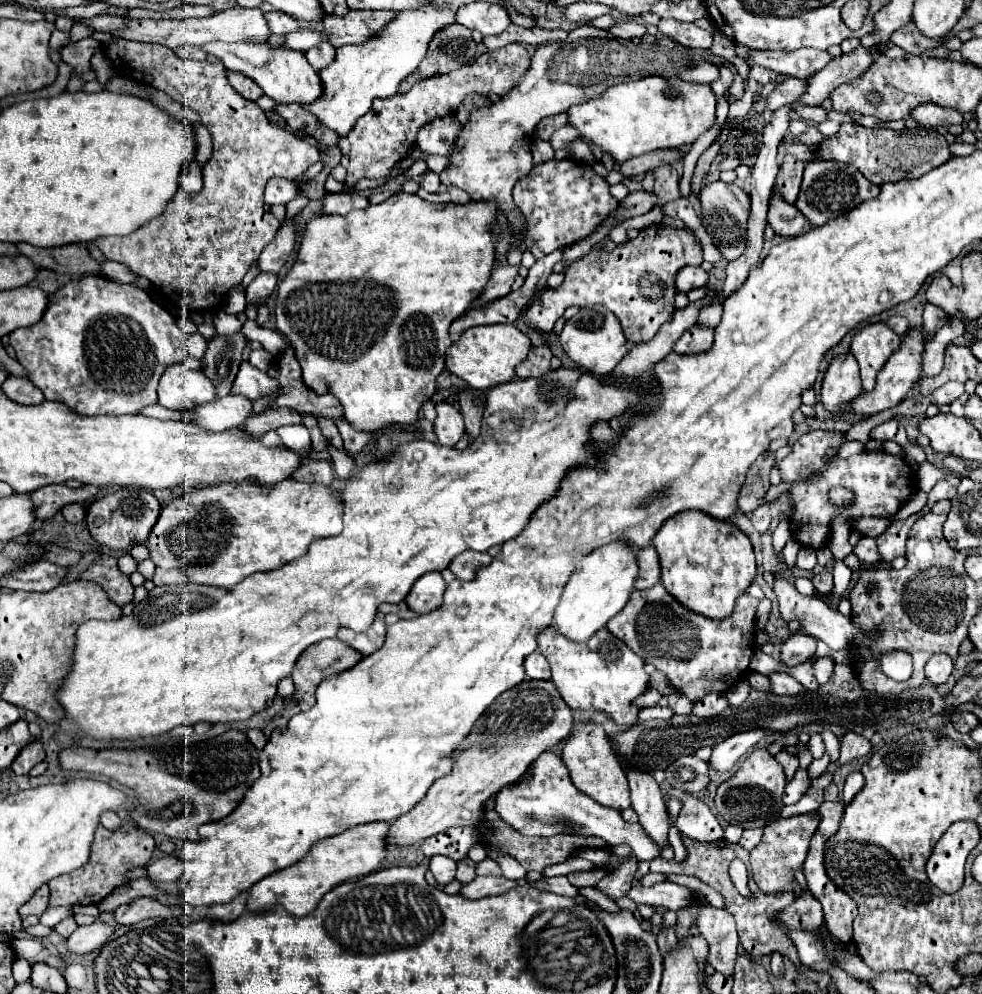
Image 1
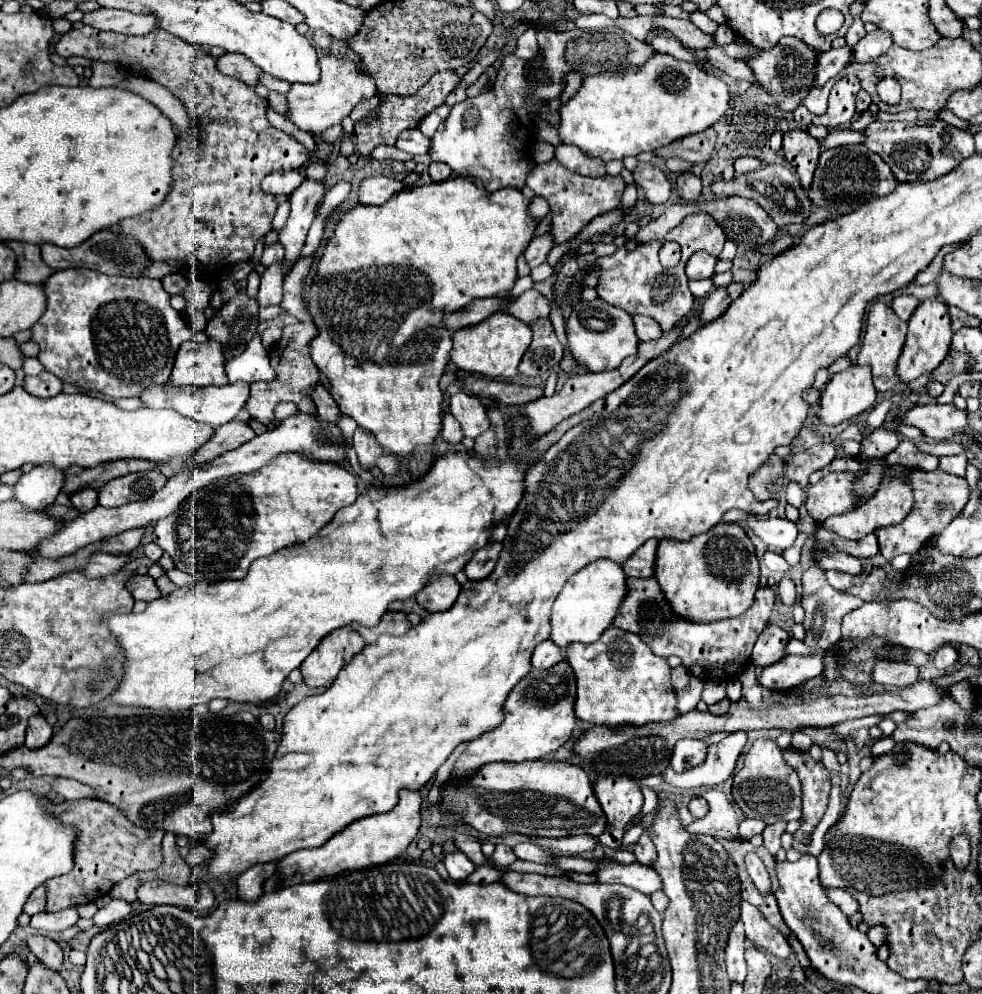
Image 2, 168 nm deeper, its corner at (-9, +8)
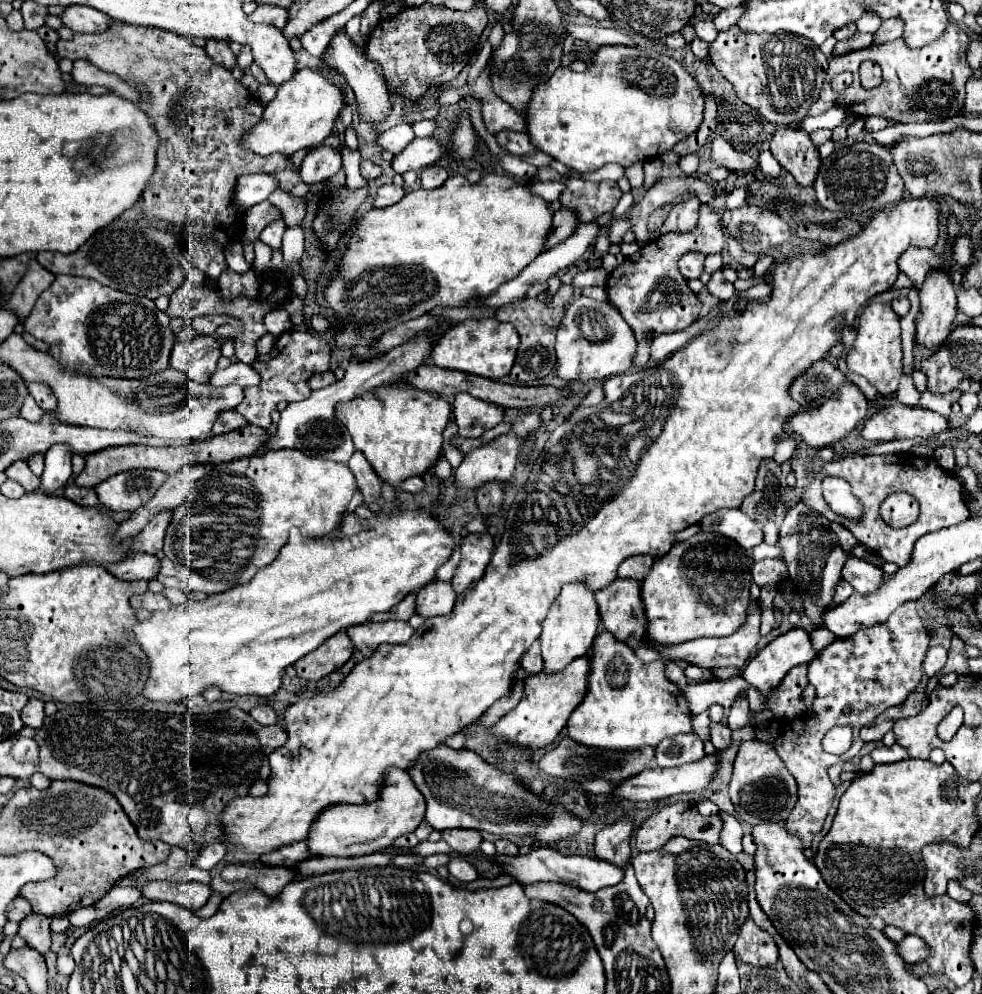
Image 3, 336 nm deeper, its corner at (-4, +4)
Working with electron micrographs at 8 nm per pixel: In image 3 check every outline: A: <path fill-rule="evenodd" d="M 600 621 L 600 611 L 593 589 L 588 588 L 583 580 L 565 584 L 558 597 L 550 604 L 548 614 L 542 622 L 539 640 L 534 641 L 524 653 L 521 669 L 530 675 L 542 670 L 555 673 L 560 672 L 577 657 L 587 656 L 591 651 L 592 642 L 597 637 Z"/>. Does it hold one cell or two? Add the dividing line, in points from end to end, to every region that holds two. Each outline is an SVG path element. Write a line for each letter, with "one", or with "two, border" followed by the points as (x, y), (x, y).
A: two, border (539, 640), (538, 644), (543, 659), (543, 669)

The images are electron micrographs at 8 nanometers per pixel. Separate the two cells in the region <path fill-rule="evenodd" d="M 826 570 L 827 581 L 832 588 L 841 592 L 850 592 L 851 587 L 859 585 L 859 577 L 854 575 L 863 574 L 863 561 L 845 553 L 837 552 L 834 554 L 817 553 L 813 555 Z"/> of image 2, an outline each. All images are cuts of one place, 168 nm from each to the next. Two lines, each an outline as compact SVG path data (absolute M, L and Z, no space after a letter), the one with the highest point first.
M837 552L834 554L817 553L813 555L825 570L836 570L851 575L863 574L863 561L845 553Z
M826 570L827 581L832 585L832 588L838 589L841 592L850 592L851 587L859 585L859 577L846 574L836 570Z

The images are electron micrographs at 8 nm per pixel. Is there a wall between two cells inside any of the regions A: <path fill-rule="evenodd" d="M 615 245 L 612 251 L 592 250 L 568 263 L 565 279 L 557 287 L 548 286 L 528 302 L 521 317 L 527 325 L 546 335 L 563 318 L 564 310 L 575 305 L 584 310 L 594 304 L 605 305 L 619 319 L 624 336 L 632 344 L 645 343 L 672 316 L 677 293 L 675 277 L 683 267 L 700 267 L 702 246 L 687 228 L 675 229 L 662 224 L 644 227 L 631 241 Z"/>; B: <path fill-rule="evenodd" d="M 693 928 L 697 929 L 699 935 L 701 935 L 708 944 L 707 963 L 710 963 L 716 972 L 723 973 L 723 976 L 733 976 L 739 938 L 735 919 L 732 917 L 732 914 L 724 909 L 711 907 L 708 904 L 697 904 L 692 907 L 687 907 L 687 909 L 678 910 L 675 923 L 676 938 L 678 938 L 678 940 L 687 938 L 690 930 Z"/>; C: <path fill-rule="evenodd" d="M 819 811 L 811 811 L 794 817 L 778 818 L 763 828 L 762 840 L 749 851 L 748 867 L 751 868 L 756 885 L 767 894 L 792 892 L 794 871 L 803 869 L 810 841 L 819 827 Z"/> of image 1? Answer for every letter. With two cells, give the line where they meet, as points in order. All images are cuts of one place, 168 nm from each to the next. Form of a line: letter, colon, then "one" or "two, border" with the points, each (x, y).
A: one
B: one
C: one

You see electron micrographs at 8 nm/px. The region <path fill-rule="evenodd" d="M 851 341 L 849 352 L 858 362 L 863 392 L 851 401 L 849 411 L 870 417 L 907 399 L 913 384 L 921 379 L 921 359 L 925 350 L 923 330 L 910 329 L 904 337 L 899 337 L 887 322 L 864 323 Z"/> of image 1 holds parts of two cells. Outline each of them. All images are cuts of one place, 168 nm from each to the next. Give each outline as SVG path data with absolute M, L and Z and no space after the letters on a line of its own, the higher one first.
M876 322L861 325L851 341L849 352L854 355L856 362L858 362L863 391L872 391L876 384L878 372L890 360L890 356L900 349L902 339L888 327L887 322Z
M909 330L909 333L901 337L900 349L890 356L890 360L878 372L876 384L872 391L863 391L851 401L849 411L870 417L896 407L898 403L907 399L907 395L913 384L921 379L921 359L925 350L925 337L923 330Z

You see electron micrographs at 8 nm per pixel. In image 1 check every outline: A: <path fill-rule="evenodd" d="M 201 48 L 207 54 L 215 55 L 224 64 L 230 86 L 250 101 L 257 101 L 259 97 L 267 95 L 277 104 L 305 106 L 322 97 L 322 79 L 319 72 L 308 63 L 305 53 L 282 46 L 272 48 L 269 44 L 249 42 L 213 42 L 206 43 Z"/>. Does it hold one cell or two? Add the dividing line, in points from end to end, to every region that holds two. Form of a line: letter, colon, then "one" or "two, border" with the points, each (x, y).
A: two, border (227, 71), (233, 70), (247, 76), (265, 94)

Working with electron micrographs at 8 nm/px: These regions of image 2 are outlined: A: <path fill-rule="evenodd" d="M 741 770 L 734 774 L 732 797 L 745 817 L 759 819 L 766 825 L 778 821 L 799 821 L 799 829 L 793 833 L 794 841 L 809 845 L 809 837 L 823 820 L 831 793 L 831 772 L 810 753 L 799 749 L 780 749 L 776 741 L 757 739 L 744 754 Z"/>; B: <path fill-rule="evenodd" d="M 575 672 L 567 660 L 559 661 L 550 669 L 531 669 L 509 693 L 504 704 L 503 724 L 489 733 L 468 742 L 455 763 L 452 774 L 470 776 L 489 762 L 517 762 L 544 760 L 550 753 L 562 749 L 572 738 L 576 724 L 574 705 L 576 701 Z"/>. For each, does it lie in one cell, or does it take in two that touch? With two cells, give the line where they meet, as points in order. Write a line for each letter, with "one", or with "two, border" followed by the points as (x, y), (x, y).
A: two, border (783, 750), (782, 757), (797, 774), (801, 786), (801, 813), (798, 820)
B: one

